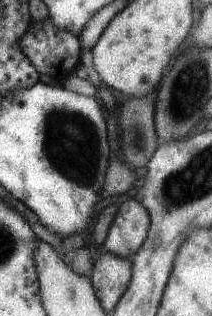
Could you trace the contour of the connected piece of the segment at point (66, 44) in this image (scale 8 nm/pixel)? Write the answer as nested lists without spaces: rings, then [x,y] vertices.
[[[52,20],[43,23],[31,22],[26,36],[23,37],[22,49],[41,75],[57,77],[57,75],[70,75],[81,63],[80,42],[78,36],[66,29],[59,29],[58,26],[53,25]]]

